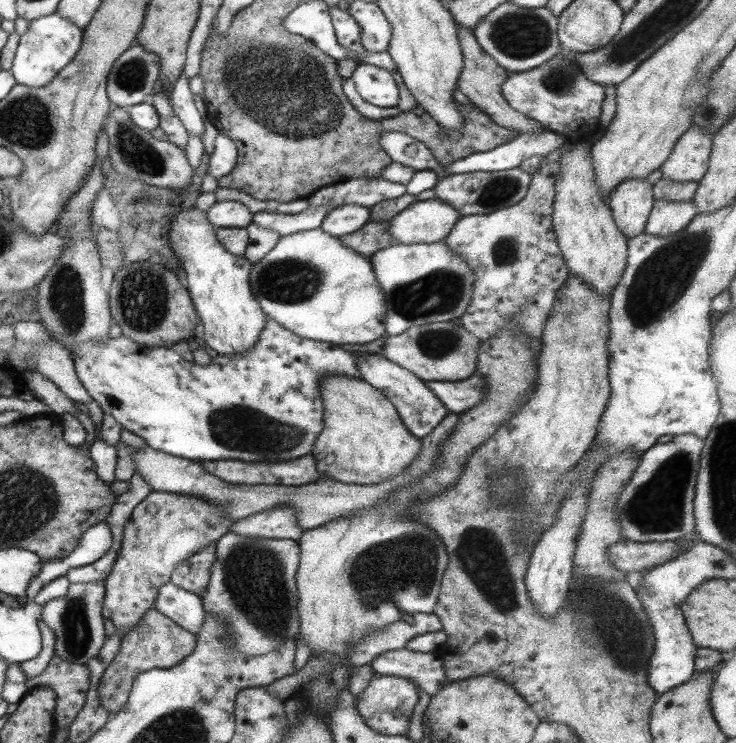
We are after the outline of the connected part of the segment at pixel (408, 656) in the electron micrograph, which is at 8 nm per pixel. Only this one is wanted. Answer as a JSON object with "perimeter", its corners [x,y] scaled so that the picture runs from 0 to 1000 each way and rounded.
{"perimeter":[[[550,872],[519,878],[504,888],[503,898],[512,908],[550,913],[572,926],[584,939],[610,923],[605,917],[601,891],[591,878],[558,876]]]}

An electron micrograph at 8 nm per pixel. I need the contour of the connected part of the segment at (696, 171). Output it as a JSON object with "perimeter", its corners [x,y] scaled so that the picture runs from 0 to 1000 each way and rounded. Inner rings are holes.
{"perimeter":[[[938,170],[918,190],[904,218],[898,219],[895,227],[899,231],[899,238],[917,245],[947,245],[952,242],[962,225],[962,213],[966,205],[966,186],[967,183],[958,180],[952,172]]]}

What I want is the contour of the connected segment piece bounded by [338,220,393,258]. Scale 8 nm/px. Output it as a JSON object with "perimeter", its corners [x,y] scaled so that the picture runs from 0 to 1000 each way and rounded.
{"perimeter":[[[501,296],[488,310],[459,319],[459,322],[466,331],[503,347],[514,336],[533,330],[530,312],[526,310],[529,303],[526,297],[504,299]]]}

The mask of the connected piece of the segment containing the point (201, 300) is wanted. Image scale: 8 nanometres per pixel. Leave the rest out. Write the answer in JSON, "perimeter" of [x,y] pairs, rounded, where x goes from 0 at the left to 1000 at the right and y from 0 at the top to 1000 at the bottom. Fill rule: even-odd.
{"perimeter":[[[257,280],[232,292],[228,327],[232,346],[239,347],[251,365],[255,397],[276,436],[276,462],[296,478],[315,480],[346,466],[363,425],[338,385],[342,354],[330,343],[310,341],[295,323],[292,311],[280,287]]]}

